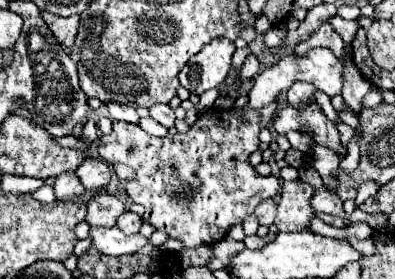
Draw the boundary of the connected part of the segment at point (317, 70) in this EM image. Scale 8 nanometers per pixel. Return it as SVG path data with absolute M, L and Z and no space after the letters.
M314 47L314 49L306 51L304 55L290 53L290 55L282 57L276 65L266 67L260 75L254 77L254 87L252 87L250 95L248 95L248 99L250 99L248 105L252 109L258 109L258 107L268 105L282 91L286 91L294 81L312 83L316 89L324 91L328 97L334 97L334 95L338 95L342 91L342 65L340 65L340 59L334 55L334 51L324 49L324 47Z

